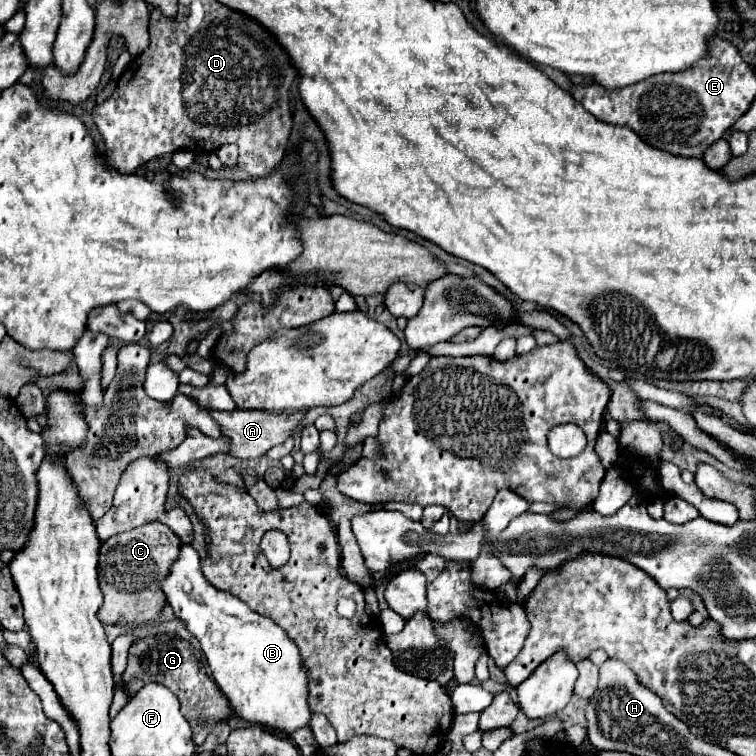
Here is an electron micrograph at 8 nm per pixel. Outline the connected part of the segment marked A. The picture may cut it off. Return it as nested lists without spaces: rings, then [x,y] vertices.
[[[234,408],[230,412],[220,412],[220,410],[212,410],[214,420],[220,424],[222,434],[226,434],[232,440],[232,448],[230,454],[242,460],[256,460],[266,456],[266,452],[272,446],[282,444],[286,438],[296,434],[296,428],[302,424],[302,420],[306,418],[310,410],[300,410],[300,414],[272,414],[270,410],[240,410]]]

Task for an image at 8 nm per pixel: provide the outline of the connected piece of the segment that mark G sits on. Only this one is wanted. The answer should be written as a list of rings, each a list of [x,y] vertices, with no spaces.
[[[160,634],[160,636],[148,636],[142,640],[136,640],[130,646],[128,666],[122,674],[122,682],[124,682],[124,690],[130,696],[134,696],[148,682],[158,682],[158,684],[170,688],[182,704],[182,714],[192,726],[196,744],[202,744],[206,740],[206,736],[210,734],[210,730],[220,720],[224,720],[226,716],[234,716],[224,694],[208,678],[206,666],[202,662],[202,652],[196,650],[188,640],[184,640],[176,634]]]

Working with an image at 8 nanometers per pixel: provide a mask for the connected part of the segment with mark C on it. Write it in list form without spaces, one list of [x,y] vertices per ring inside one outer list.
[[[146,522],[134,530],[116,534],[102,542],[100,546],[100,562],[98,562],[98,582],[100,590],[104,594],[104,604],[98,610],[98,620],[102,624],[118,624],[118,622],[134,622],[144,624],[158,620],[164,610],[164,592],[160,590],[160,582],[168,576],[168,570],[172,568],[172,562],[176,562],[176,556],[180,554],[180,540],[178,536],[162,522]]]

